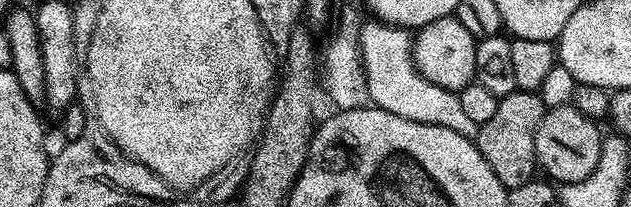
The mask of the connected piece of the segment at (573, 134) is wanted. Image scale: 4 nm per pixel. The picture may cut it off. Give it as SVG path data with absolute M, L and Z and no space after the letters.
M573 105L546 108L541 117L541 125L537 125L535 138L535 162L542 174L559 185L585 181L597 169L600 160L605 135L603 131L599 132L599 127L596 120L585 117L585 113Z

